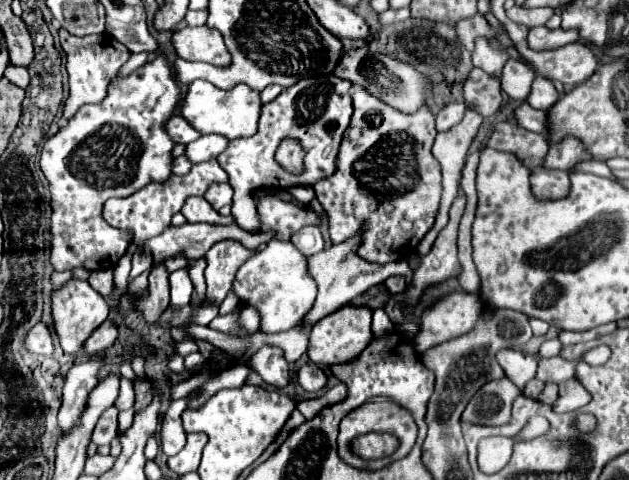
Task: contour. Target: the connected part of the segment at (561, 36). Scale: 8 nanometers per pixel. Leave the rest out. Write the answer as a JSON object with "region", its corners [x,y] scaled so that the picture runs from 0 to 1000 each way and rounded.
{"region":[[[870,54],[844,58],[838,75],[841,96],[851,96],[851,104],[879,104],[914,83],[921,83],[921,63],[895,63],[895,58],[876,63]]]}

